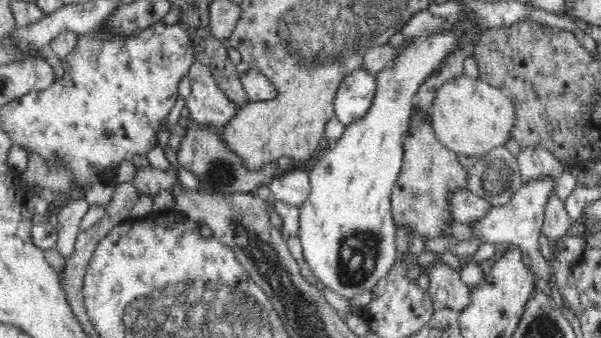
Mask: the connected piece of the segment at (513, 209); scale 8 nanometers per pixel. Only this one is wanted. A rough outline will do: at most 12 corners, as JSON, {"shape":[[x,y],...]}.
{"shape":[[551,180],[523,184],[508,204],[468,223],[481,245],[518,245],[528,253],[536,288],[552,294],[542,254]]}

